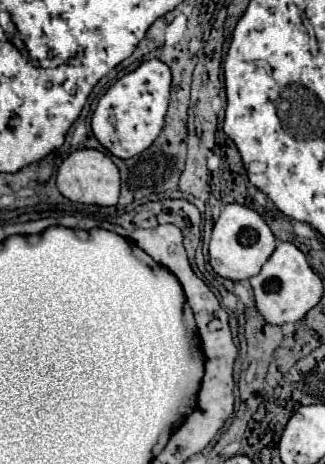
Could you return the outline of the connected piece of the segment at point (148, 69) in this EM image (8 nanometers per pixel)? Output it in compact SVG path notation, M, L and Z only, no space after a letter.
M148 60L112 84L98 100L92 114L92 132L96 140L118 158L134 158L138 152L146 150L162 132L170 98L170 82L170 68L160 60Z

